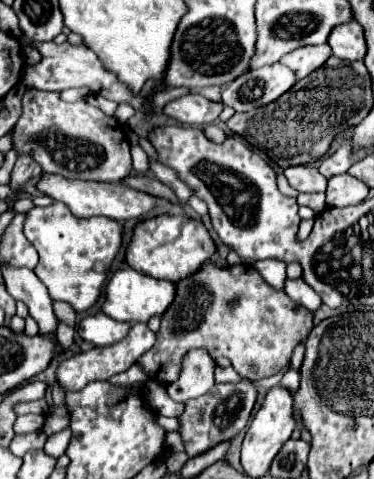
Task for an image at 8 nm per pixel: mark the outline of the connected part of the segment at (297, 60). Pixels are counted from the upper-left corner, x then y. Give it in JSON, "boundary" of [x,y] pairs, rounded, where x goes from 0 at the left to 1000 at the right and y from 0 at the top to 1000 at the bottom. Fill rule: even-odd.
{"boundary":[[[858,92],[858,96],[810,96],[794,100],[783,109],[773,109],[767,117],[751,121],[751,134],[773,138],[794,163],[816,163],[832,150],[842,150],[848,142],[858,142],[858,134],[869,134],[885,117],[885,100],[880,92]]]}

